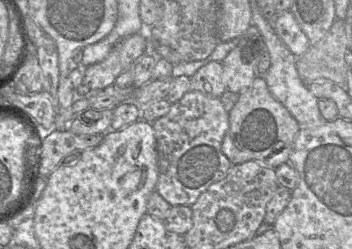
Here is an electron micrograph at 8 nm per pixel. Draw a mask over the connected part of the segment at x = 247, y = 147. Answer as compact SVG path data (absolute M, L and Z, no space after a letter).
M256 77L229 112L229 129L222 142L222 152L232 165L256 161L276 169L288 163L300 126L290 112L270 93L263 77Z

